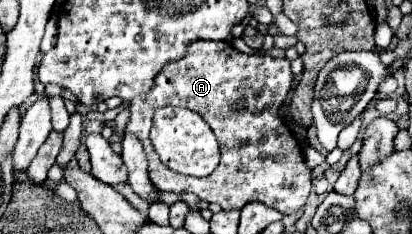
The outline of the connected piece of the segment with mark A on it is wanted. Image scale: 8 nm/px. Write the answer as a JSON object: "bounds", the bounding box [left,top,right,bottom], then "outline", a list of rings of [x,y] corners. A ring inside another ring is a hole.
{"bounds":[124,41,312,215],"outline":[[[196,41],[188,47],[188,53],[184,59],[164,67],[164,71],[156,77],[156,85],[146,95],[146,99],[132,101],[130,121],[124,129],[124,133],[136,135],[138,141],[144,145],[144,151],[146,151],[146,157],[150,163],[148,165],[150,179],[160,191],[194,193],[208,203],[218,203],[222,209],[242,209],[250,201],[260,201],[268,207],[278,209],[284,215],[290,215],[290,213],[296,213],[306,203],[310,189],[312,189],[312,169],[306,167],[304,153],[302,153],[298,141],[294,139],[288,125],[280,117],[280,107],[288,99],[292,83],[294,83],[294,75],[292,75],[288,59],[274,59],[270,55],[246,55],[246,53],[236,51],[232,47],[232,43],[228,43],[228,41]],[[166,105],[180,105],[180,107],[188,107],[188,109],[196,111],[216,133],[216,139],[218,139],[220,151],[222,151],[222,159],[212,175],[202,177],[202,179],[178,175],[176,171],[164,167],[162,161],[158,159],[148,133],[152,127],[154,109],[166,107]]]}

